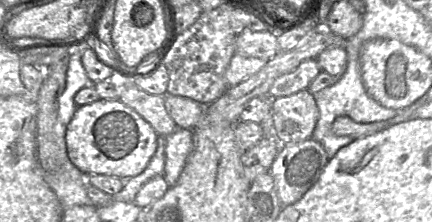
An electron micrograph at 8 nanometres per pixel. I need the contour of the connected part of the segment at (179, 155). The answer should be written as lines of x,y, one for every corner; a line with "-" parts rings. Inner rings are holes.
177,128
172,134
165,137
164,178
169,188
176,185
192,150
193,130

